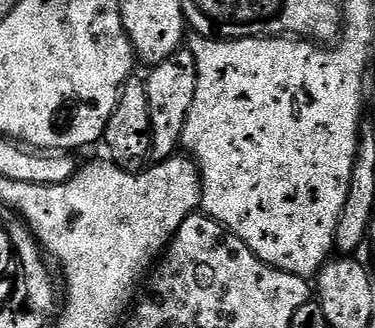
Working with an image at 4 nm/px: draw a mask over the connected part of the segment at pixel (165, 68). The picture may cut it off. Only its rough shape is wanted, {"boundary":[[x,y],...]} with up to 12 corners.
{"boundary":[[182,47],[144,78],[151,154],[181,149],[197,68]]}

